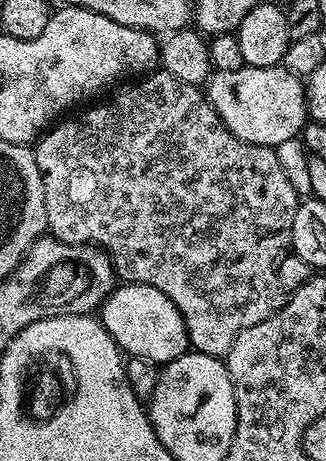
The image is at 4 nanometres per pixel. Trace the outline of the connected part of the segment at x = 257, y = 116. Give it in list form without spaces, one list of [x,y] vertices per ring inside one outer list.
[[[244,65],[237,71],[215,71],[205,82],[205,96],[223,120],[223,126],[245,143],[270,145],[299,137],[307,116],[307,90],[304,78],[278,65]]]

